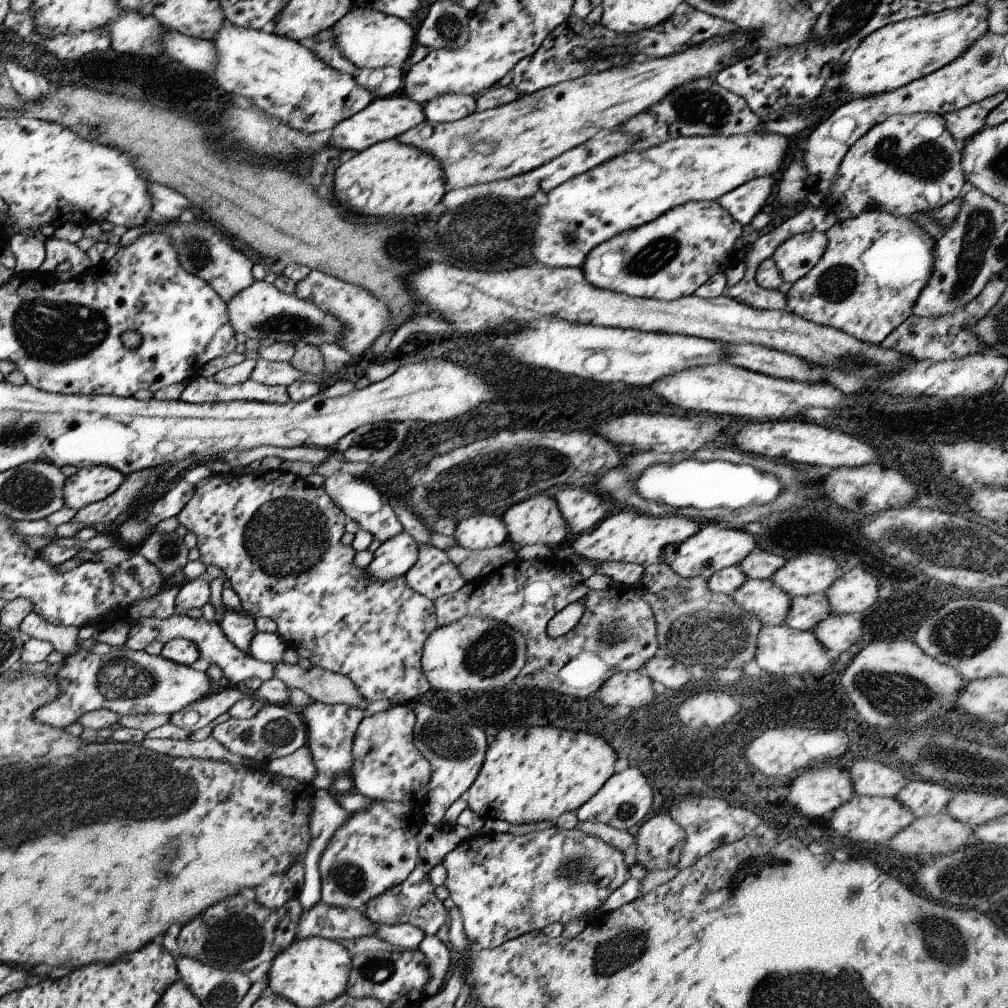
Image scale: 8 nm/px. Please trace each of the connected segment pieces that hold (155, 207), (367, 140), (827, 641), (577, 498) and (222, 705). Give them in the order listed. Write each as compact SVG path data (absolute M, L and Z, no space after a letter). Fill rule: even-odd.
M149 182L149 198L151 198L151 210L147 214L147 220L153 222L153 220L177 220L181 212L185 210L191 210L187 208L189 202L177 194L175 190L167 188L167 186L161 186L161 184L155 184L155 182Z
M395 94L395 96L387 96L387 98L379 98L379 100L373 100L371 104L367 104L367 108L363 108L361 112L357 112L355 116L339 122L333 132L331 132L331 138L327 142L327 148L331 148L331 152L363 152L379 142L387 142L387 140L393 140L397 136L401 136L403 132L415 128L417 124L425 122L425 114L423 114L423 106L413 102L411 98L403 96L403 94Z
M829 614L821 624L817 624L811 632L817 636L817 640L825 646L825 650L845 652L851 644L857 642L861 636L861 624L857 620L859 616L841 616L841 614Z
M563 488L555 494L555 502L571 534L589 532L605 518L605 510L611 506L611 502L599 498L599 492L593 494L583 488Z
M221 686L219 692L207 694L201 700L195 700L193 704L187 704L185 708L181 708L181 712L175 712L173 716L169 716L169 724L177 726L181 730L189 730L189 732L201 730L203 726L211 724L211 720L217 718L219 714L229 712L229 708L233 708L243 698L245 698L245 694L241 694L237 688ZM185 712L195 712L197 714L197 720L191 728L185 726Z

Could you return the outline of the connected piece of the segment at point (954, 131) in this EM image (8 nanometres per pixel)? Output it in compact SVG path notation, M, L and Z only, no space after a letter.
M1001 92L1001 94L995 94L995 96L989 96L977 104L971 104L963 110L957 110L957 112L951 112L951 114L945 114L945 128L949 130L951 134L951 140L959 146L963 146L965 140L969 140L969 136L981 132L985 128L985 118L987 114L997 108L1003 100L1007 98L1007 92Z

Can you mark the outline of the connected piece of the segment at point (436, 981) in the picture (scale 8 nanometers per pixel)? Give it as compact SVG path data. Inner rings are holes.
M425 936L419 944L419 952L427 958L427 966L429 966L429 980L425 982L423 988L423 1000L433 998L441 988L445 978L451 972L451 958L449 958L449 946L439 942L437 936Z

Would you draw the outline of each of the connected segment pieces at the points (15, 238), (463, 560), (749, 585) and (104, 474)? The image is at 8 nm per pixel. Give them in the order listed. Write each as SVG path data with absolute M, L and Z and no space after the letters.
M13 234L9 238L9 250L15 258L13 274L25 274L37 270L45 262L45 240L25 234Z
M509 540L501 542L499 546L491 546L491 548L483 548L479 552L473 550L465 550L461 546L453 546L449 550L445 550L449 562L455 564L455 568L459 570L459 574L463 576L465 582L471 582L479 576L483 566L493 566L493 568L501 568L505 564L509 564L511 560L517 558L517 552L513 552L513 544Z
M745 580L745 584L731 594L731 600L763 626L783 626L791 606L791 596L771 580Z
M109 466L79 468L63 482L63 504L65 508L79 512L81 508L111 496L123 484L123 480L125 474Z

